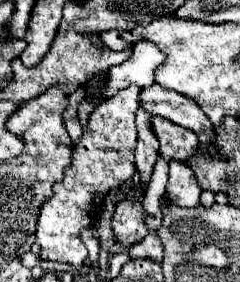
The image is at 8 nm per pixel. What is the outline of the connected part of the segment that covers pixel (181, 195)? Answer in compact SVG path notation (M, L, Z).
M169 162L169 182L167 196L177 206L199 206L199 184L191 178L191 170L183 162Z

